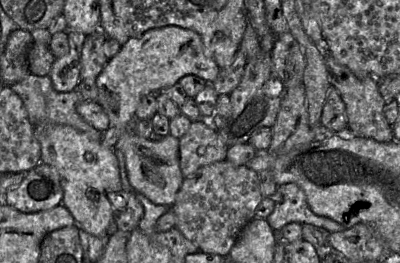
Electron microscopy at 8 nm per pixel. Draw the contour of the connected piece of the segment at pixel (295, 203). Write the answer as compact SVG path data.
M296 184L278 186L276 193L270 198L275 201L275 208L266 221L275 232L279 232L289 223L311 224L331 233L344 230L338 222L313 213L308 206L305 193Z

